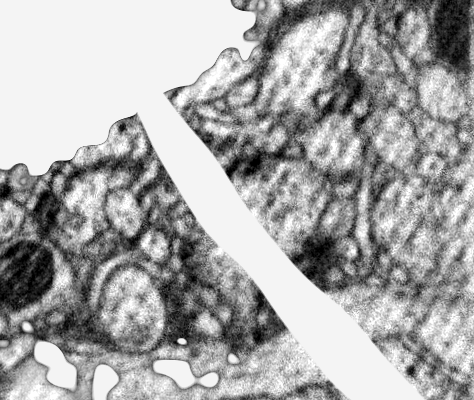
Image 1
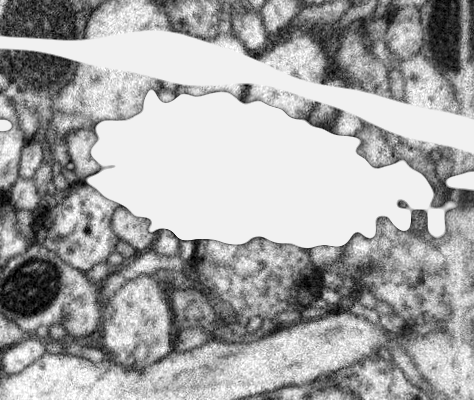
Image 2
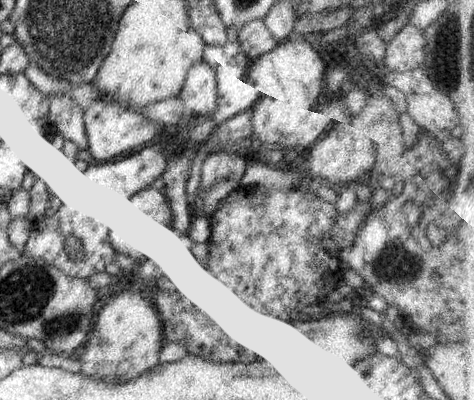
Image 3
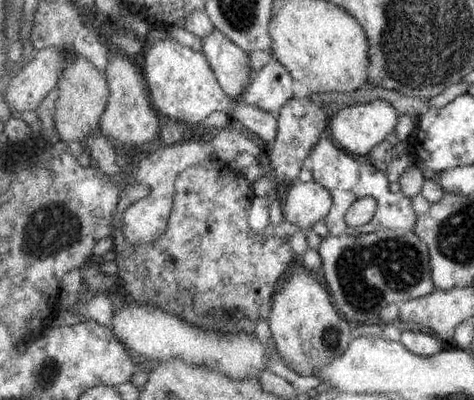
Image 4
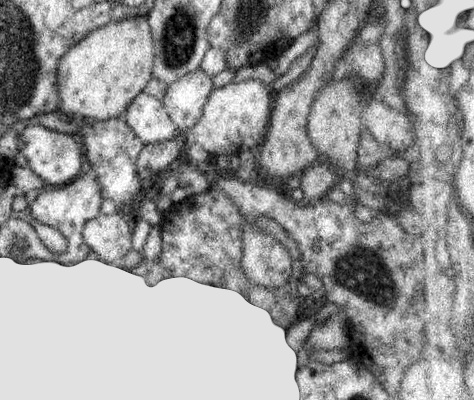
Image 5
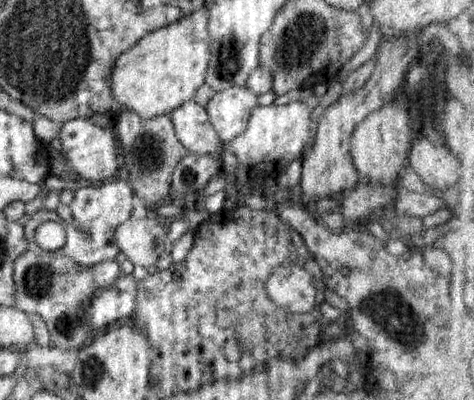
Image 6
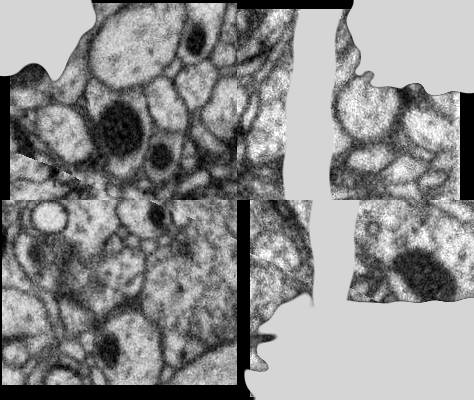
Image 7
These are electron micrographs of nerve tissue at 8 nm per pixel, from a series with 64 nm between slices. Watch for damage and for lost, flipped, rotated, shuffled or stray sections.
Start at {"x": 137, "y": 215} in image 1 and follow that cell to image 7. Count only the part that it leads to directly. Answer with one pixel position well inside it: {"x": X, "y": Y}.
{"x": 148, "y": 218}

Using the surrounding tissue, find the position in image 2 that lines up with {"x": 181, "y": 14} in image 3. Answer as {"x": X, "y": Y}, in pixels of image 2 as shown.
{"x": 173, "y": 18}

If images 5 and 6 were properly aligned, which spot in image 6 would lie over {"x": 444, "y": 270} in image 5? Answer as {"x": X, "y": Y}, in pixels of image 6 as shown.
{"x": 470, "y": 310}

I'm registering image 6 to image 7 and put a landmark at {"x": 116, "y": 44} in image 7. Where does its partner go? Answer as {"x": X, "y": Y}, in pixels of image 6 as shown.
{"x": 146, "y": 66}

